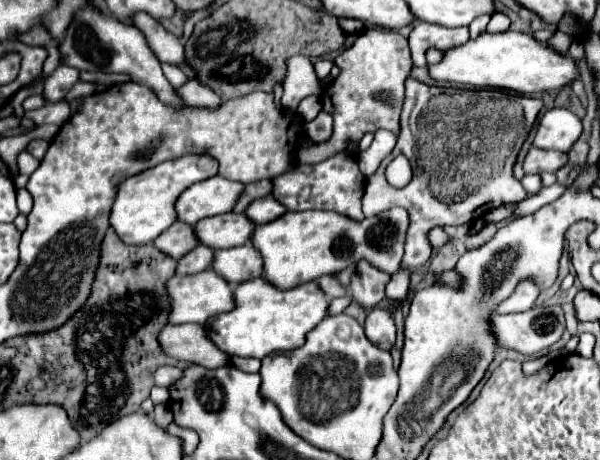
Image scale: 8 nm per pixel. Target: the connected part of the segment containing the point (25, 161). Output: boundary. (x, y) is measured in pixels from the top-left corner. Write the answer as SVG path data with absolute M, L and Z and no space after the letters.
M22 152L22 154L18 156L18 168L20 168L22 174L32 174L32 172L38 168L38 164L40 164L40 162L38 162L34 156L26 154L26 152Z

